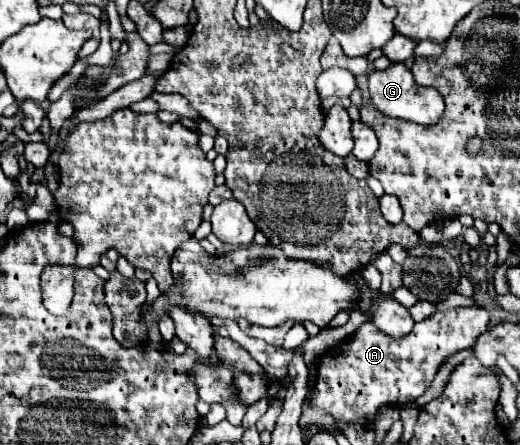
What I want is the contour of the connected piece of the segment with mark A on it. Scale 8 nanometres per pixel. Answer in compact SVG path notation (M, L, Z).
M457 307L449 311L437 311L435 315L419 321L413 325L413 331L405 337L391 337L379 331L373 323L363 323L347 341L331 349L329 353L319 359L317 367L317 381L311 395L311 405L323 409L325 413L333 415L337 421L343 423L357 423L357 425L371 425L377 411L383 405L405 405L417 401L421 393L425 393L437 373L437 369L445 363L447 357L459 353L461 349L473 347L477 337L485 333L489 327L489 313L483 307Z

